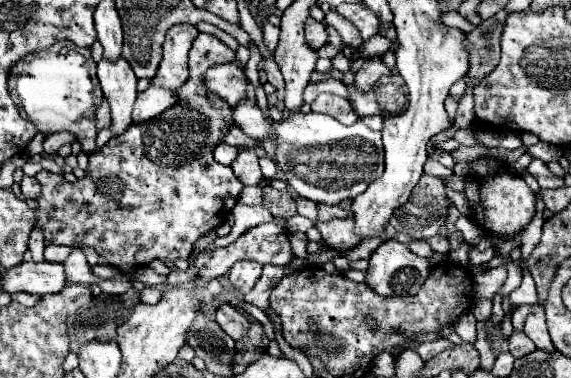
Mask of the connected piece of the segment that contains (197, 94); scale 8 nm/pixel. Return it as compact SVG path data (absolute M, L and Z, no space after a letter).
M199 34L199 36L195 38L195 42L193 42L191 52L189 52L189 74L191 74L191 76L189 76L187 84L181 86L181 90L179 90L179 92L181 92L181 104L179 104L177 108L169 108L169 112L165 112L165 114L161 114L161 116L157 116L157 118L153 118L153 120L149 120L149 122L145 122L145 124L131 124L125 134L113 136L113 138L105 144L105 148L103 148L101 152L89 156L89 172L87 172L87 176L85 176L83 180L77 180L77 182L71 184L71 182L67 182L67 180L65 180L63 176L59 176L59 174L49 174L47 170L41 170L41 172L35 176L35 178L39 180L39 184L41 184L41 196L37 198L37 204L39 204L39 206L37 206L37 210L35 210L35 228L43 230L45 246L49 246L49 242L51 242L51 244L63 244L63 246L73 246L73 242L79 242L79 246L91 246L91 248L97 250L99 256L103 256L103 258L107 260L109 266L115 266L115 268L119 268L121 272L133 272L137 266L147 266L147 264L151 264L153 260L175 262L177 258L189 258L195 240L197 240L199 236L207 234L209 230L215 230L219 224L223 224L223 222L229 218L233 206L235 206L237 200L239 200L241 188L243 188L243 184L239 182L239 178L235 176L235 172L233 172L229 166L221 166L221 164L215 162L215 158L213 158L213 148L221 142L221 136L225 136L227 128L231 126L231 124L229 124L229 104L217 100L217 96L209 96L209 94L205 92L205 84L201 84L201 76L203 76L211 66L215 66L215 64L227 64L227 62L233 62L233 60L235 60L235 52L233 52L229 46L225 46L219 38L215 38L215 36L211 36L211 34Z

